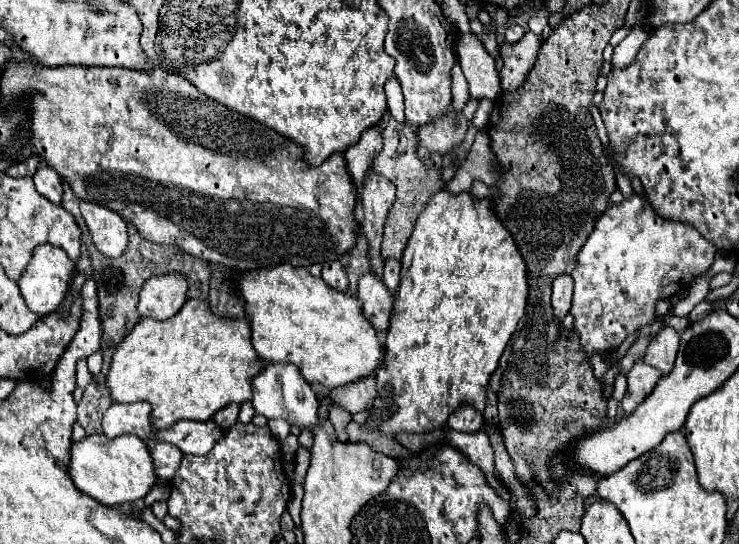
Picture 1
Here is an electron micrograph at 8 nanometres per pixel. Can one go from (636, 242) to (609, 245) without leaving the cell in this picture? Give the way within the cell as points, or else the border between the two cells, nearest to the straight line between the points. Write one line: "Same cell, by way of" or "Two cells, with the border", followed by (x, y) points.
Same cell, by way of (635, 243)

